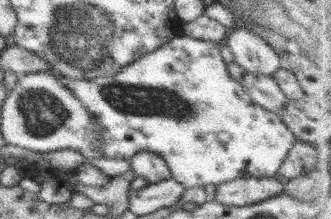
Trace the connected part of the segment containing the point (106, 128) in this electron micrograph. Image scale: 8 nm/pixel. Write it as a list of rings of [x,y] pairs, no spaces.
[[[180,34],[172,38],[172,40],[166,44],[159,46],[156,50],[143,54],[140,58],[131,62],[116,74],[105,77],[97,76],[90,80],[86,80],[85,78],[66,78],[65,76],[58,76],[58,78],[63,85],[66,85],[74,93],[78,101],[84,103],[84,108],[86,108],[86,111],[90,114],[90,118],[96,122],[96,126],[102,128],[100,152],[102,152],[102,156],[106,159],[124,159],[130,162],[132,156],[136,156],[136,152],[146,152],[146,150],[148,150],[148,152],[154,152],[156,156],[160,156],[160,158],[166,162],[171,173],[171,179],[182,184],[184,189],[206,187],[209,184],[216,187],[222,185],[222,183],[240,178],[275,178],[297,139],[287,128],[286,124],[280,121],[277,114],[264,110],[262,106],[253,103],[250,95],[246,92],[246,89],[241,83],[230,77],[230,73],[228,73],[228,69],[226,69],[227,64],[224,63],[224,59],[222,59],[222,55],[220,55],[222,45],[222,42],[203,41]]]

